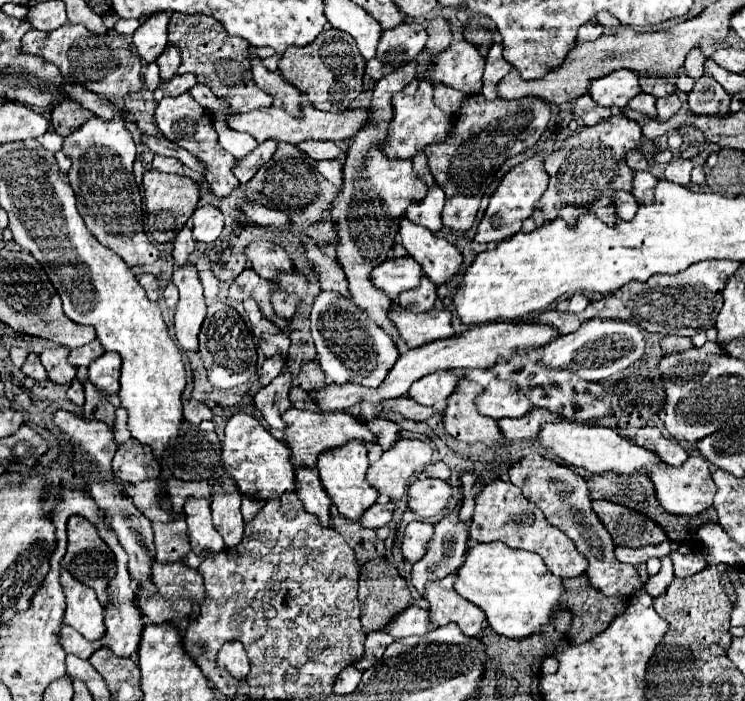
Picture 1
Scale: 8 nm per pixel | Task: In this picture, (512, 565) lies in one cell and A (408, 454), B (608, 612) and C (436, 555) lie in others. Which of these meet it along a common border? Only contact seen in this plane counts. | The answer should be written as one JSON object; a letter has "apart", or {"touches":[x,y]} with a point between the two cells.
{"A":"apart","B":{"touches":[562,593]},"C":{"touches":[464,558]}}

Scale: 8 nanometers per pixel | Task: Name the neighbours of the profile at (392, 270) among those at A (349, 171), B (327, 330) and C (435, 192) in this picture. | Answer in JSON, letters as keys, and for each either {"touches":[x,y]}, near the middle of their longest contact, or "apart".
{"A":{"touches":[377,287]},"B":"apart","C":"apart"}

